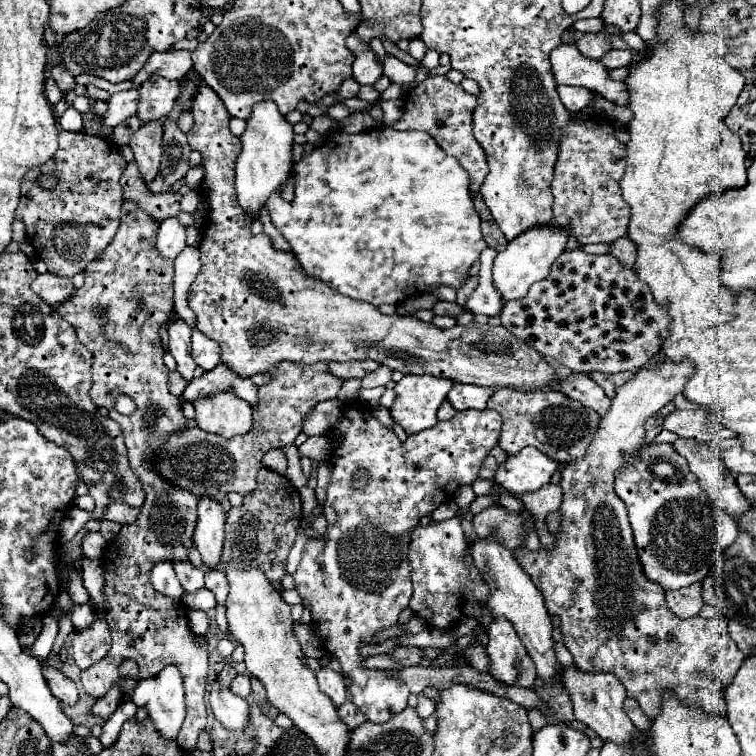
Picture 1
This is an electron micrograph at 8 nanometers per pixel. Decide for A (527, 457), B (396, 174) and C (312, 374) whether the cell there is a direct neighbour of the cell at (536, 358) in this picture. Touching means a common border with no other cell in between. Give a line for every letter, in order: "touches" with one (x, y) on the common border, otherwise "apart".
A: apart
B: touches (328, 285)
C: touches (299, 363)

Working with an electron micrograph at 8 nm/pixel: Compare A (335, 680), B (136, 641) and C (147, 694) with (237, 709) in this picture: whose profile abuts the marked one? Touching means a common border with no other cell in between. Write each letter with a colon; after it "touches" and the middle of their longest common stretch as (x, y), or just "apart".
A: apart
B: touches (206, 699)
C: apart

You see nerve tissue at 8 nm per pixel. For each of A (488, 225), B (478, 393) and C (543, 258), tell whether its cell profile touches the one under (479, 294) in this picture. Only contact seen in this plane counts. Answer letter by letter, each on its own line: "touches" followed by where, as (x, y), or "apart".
A: touches (493, 248)
B: apart
C: touches (492, 279)

